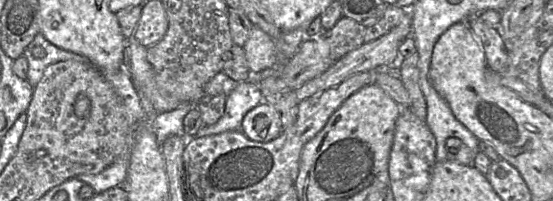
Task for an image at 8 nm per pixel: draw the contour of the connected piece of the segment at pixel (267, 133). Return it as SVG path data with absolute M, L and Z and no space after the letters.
M263 100L246 113L241 130L251 140L269 142L282 132L282 124L276 109Z

